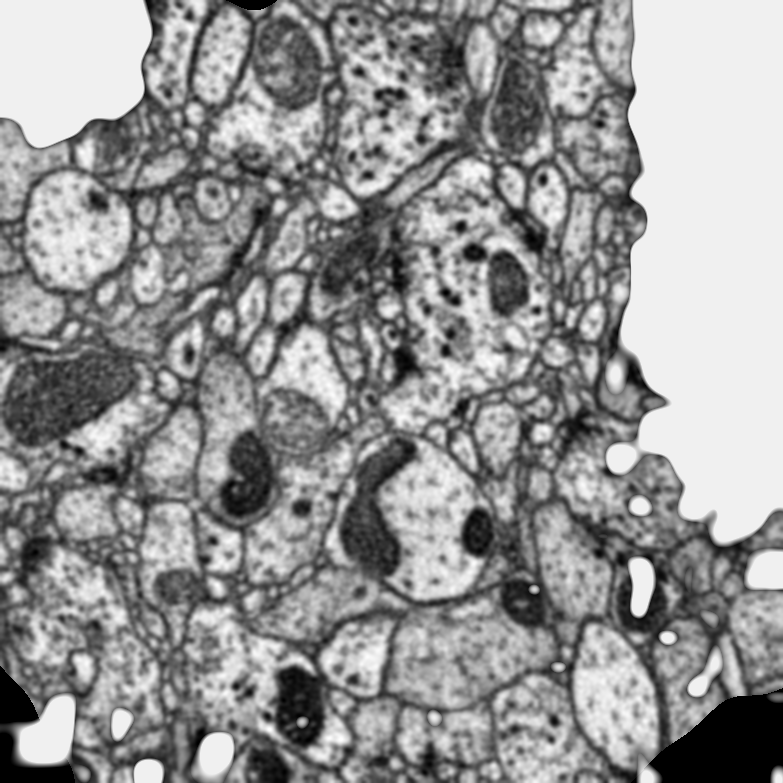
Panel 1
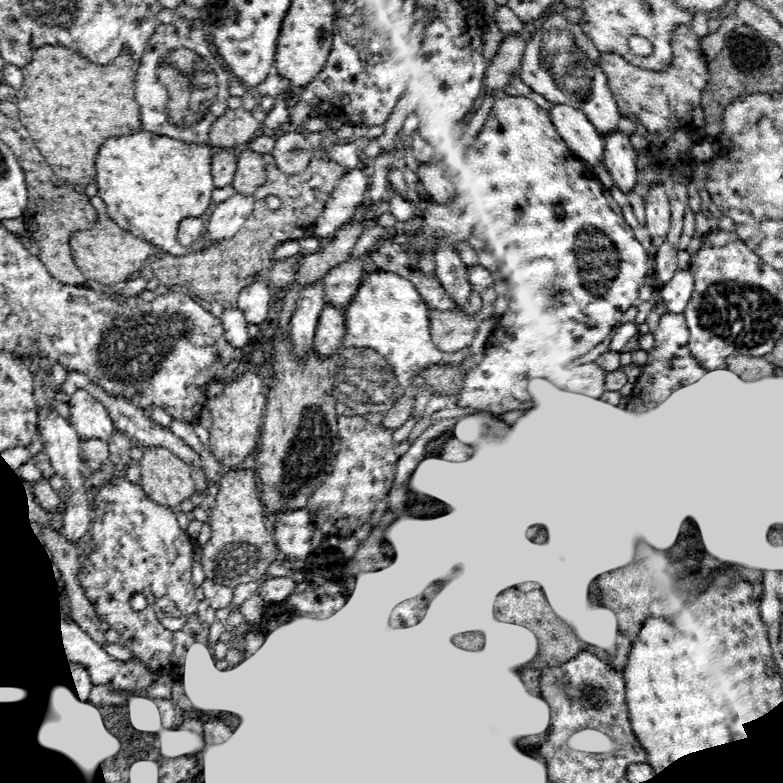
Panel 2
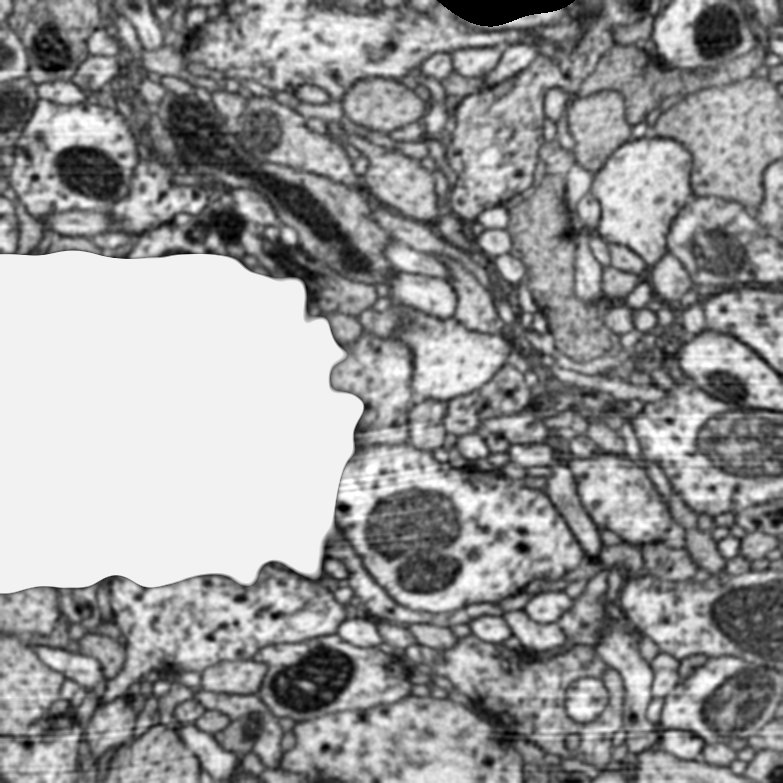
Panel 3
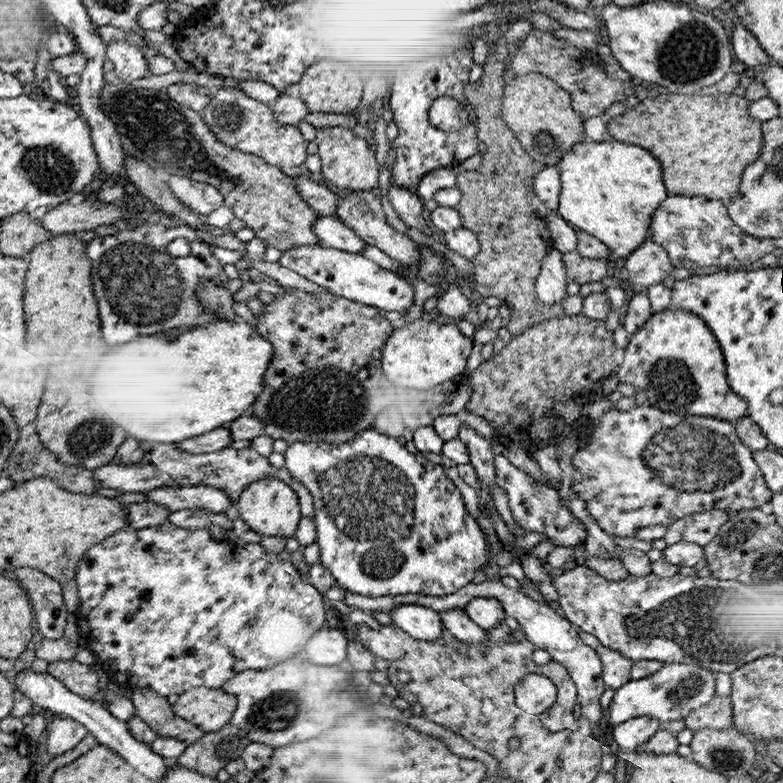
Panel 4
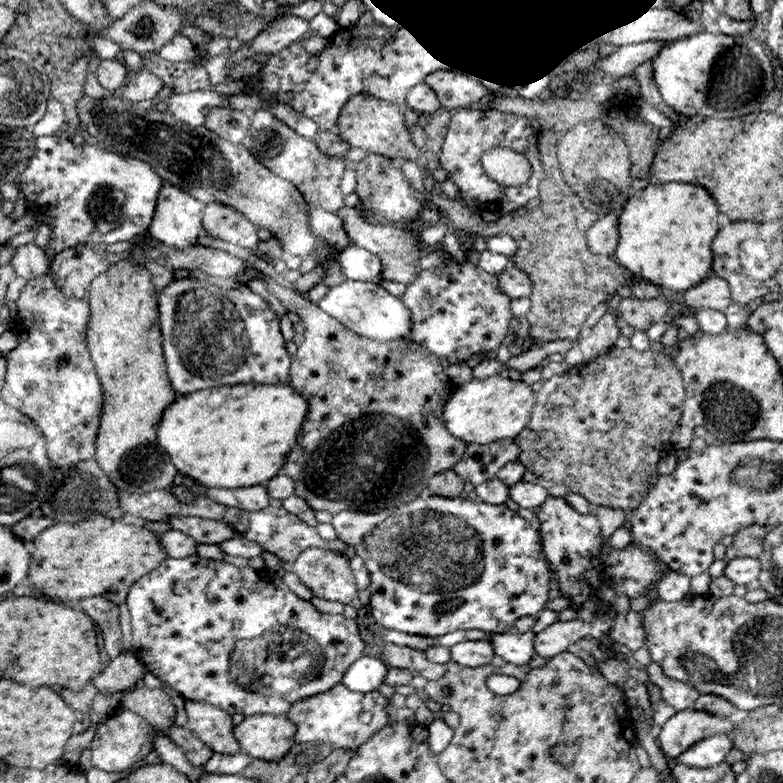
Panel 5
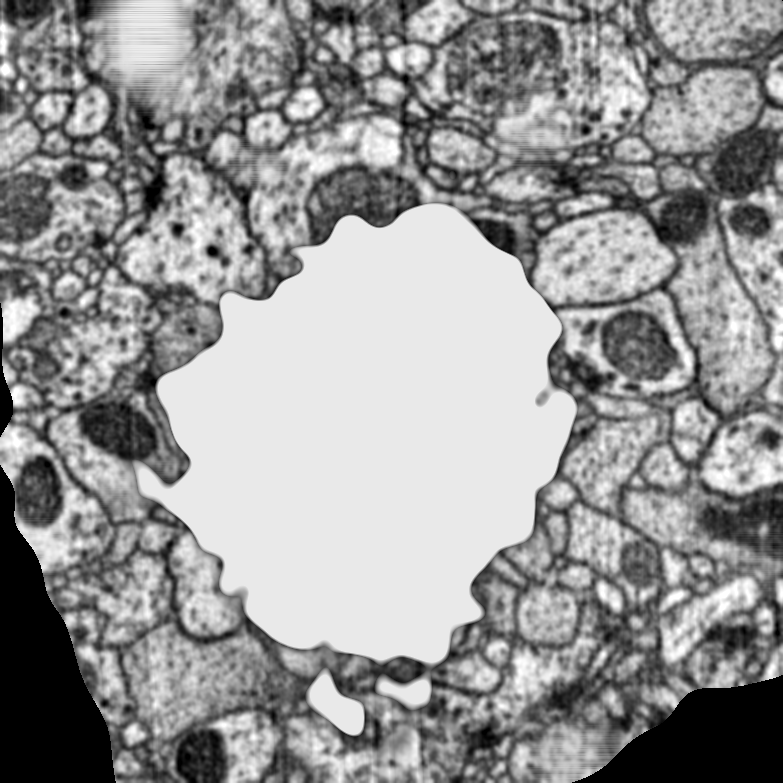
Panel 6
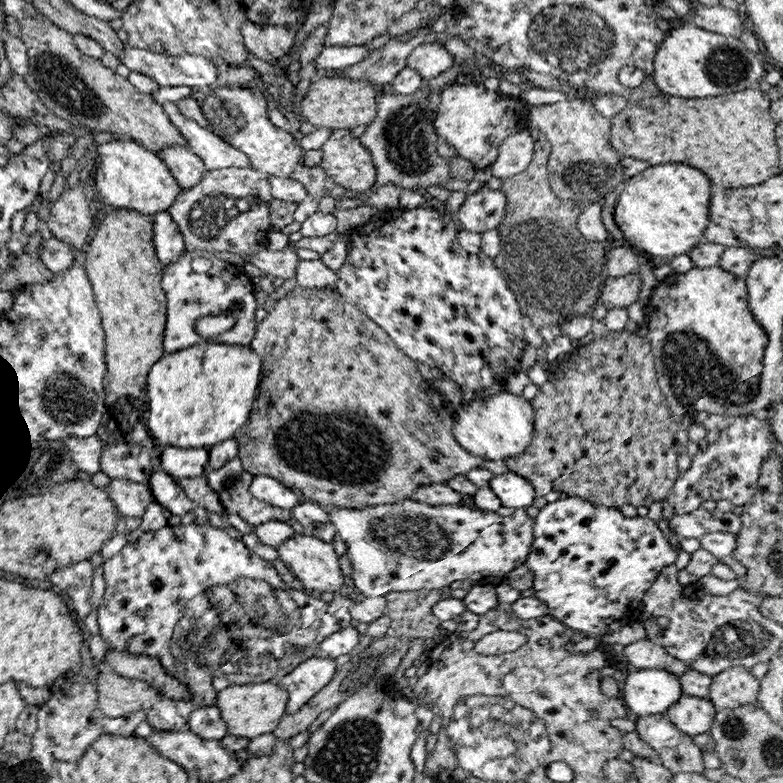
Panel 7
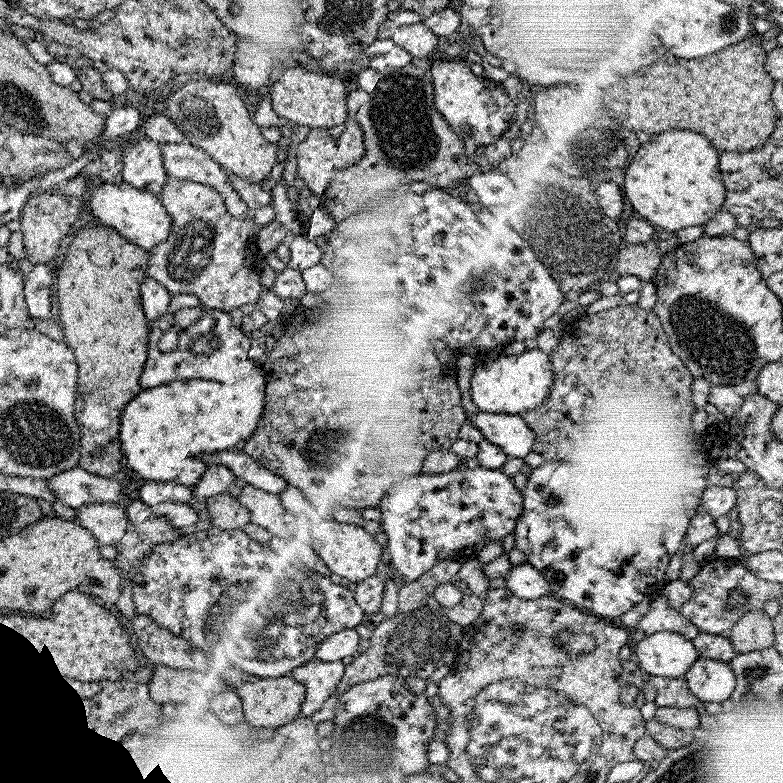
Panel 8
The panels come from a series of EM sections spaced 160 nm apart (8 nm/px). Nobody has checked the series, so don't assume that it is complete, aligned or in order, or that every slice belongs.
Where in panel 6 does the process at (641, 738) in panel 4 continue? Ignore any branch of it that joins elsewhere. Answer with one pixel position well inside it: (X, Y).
(50, 111)

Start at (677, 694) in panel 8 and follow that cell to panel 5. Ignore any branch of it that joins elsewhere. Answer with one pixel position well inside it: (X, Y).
(716, 781)

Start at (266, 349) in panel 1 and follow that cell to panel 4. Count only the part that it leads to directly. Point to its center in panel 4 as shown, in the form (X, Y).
(353, 277)

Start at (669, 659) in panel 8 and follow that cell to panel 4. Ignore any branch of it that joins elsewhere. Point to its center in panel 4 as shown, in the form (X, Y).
(676, 690)

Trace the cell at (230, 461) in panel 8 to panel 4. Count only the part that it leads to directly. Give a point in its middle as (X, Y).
(379, 516)

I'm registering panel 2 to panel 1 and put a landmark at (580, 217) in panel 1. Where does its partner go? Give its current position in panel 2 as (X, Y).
(658, 172)

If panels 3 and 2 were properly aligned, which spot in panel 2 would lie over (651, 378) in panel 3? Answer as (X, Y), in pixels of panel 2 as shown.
(335, 114)

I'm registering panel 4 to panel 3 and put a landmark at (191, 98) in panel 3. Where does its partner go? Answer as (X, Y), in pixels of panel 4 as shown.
(153, 96)

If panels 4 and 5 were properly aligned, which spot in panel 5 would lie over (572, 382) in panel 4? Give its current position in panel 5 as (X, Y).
(635, 416)

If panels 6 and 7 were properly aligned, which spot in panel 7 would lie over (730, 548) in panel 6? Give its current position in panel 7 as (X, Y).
(138, 101)

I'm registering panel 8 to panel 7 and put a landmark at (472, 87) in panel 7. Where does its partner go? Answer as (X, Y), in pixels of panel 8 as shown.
(458, 71)

